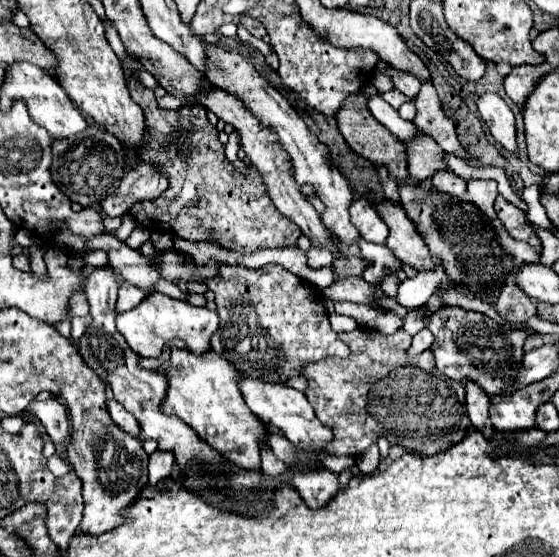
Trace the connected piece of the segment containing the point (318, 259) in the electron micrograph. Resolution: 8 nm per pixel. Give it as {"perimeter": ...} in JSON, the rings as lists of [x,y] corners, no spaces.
{"perimeter":[[[314,244],[310,246],[308,250],[308,266],[310,268],[324,268],[324,266],[330,266],[332,264],[332,252],[330,250],[316,250]]]}

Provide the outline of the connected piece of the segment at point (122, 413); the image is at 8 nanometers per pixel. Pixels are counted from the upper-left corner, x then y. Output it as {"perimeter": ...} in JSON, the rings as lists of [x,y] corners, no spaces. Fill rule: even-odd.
{"perimeter":[[[108,400],[106,402],[108,404],[108,410],[110,410],[110,416],[114,418],[114,422],[122,428],[122,430],[126,430],[130,436],[140,436],[140,426],[138,426],[138,420],[122,406],[122,404],[118,404],[116,400]]]}

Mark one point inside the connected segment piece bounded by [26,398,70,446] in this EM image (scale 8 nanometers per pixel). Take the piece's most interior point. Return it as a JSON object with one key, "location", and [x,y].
{"location":[52,414]}

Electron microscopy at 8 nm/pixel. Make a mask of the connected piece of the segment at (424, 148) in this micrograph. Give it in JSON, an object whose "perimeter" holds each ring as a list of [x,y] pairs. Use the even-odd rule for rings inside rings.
{"perimeter":[[[418,130],[420,138],[414,138],[406,142],[408,158],[410,158],[410,178],[416,178],[418,182],[424,182],[432,178],[432,174],[440,170],[448,170],[448,164],[444,162],[444,150],[438,148],[438,144],[428,136],[426,132]]]}

